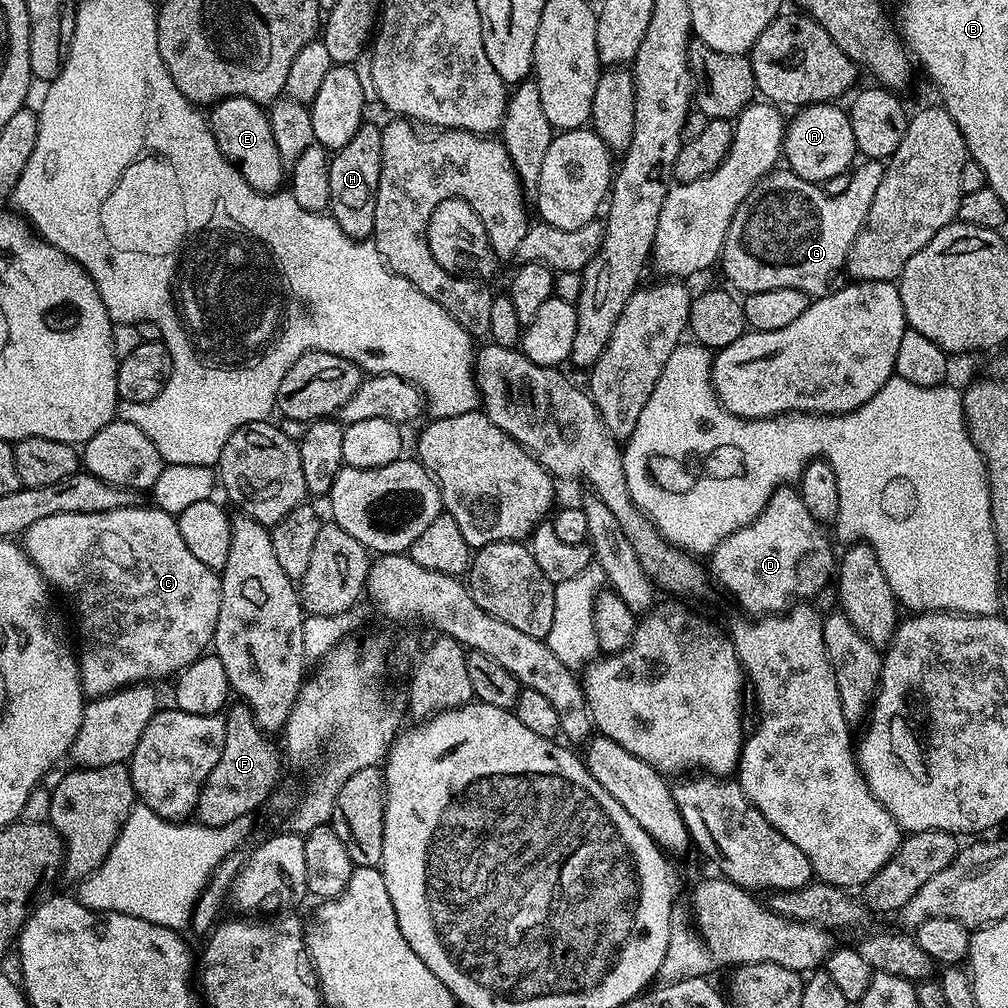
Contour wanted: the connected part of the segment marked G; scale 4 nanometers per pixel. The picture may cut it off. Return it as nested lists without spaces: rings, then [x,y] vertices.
[[[865,159],[860,163],[855,165],[850,175],[850,186],[846,186],[842,194],[833,196],[827,196],[819,183],[804,180],[791,170],[773,170],[756,183],[752,193],[738,206],[730,222],[722,253],[724,276],[733,284],[731,287],[737,293],[789,288],[802,290],[809,298],[828,295],[828,283],[847,265],[854,242],[870,214],[870,202],[874,202],[874,194],[878,194],[878,185],[882,183],[885,165],[881,161]]]

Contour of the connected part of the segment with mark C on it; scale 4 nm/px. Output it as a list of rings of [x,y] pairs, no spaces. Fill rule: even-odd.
[[[137,506],[134,508],[119,508],[94,514],[50,514],[39,522],[34,522],[24,531],[22,547],[34,566],[43,574],[44,579],[57,593],[61,592],[72,603],[72,612],[76,615],[76,632],[80,635],[80,652],[78,648],[78,663],[80,666],[80,685],[85,697],[95,698],[117,692],[130,684],[157,682],[163,676],[175,677],[190,662],[209,651],[214,630],[218,626],[218,606],[220,605],[220,578],[217,569],[206,566],[206,562],[198,562],[194,554],[186,546],[182,534],[178,531],[176,517],[155,506]]]

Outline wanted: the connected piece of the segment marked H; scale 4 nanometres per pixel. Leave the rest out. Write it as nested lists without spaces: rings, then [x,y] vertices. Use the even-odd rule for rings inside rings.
[[[365,122],[358,134],[346,142],[346,146],[335,149],[328,161],[330,174],[330,215],[350,238],[366,240],[374,230],[374,206],[378,194],[378,178],[382,174],[381,125]]]

